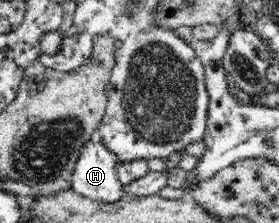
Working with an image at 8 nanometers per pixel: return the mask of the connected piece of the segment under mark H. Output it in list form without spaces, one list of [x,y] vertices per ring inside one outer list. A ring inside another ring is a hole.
[[[93,137],[81,151],[70,189],[103,204],[116,203],[124,198],[117,163],[116,158],[102,145],[102,140]]]

